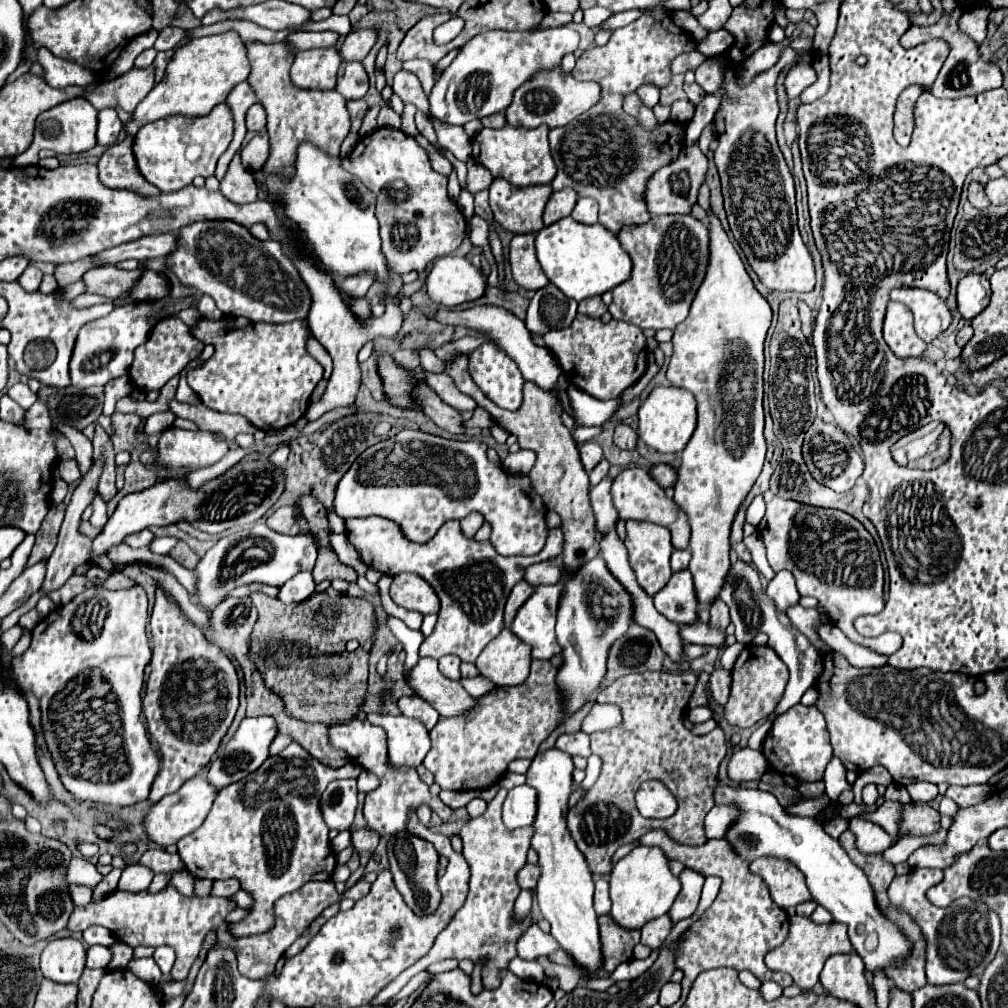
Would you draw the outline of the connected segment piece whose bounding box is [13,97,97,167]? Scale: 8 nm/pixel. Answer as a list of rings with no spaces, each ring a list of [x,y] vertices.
[[[75,97],[69,99],[45,113],[41,113],[37,117],[37,127],[35,127],[35,139],[31,143],[31,147],[17,155],[13,161],[13,167],[27,167],[27,165],[35,165],[37,163],[37,153],[41,149],[51,149],[55,153],[63,153],[63,155],[71,155],[71,153],[83,153],[89,151],[97,145],[95,141],[95,131],[97,131],[97,111],[95,107],[85,101],[83,97]]]

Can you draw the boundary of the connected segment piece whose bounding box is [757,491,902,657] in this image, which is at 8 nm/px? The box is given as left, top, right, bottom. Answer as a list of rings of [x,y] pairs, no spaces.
[[[771,491],[763,493],[767,513],[757,527],[767,547],[767,561],[773,571],[787,569],[795,575],[801,595],[815,597],[827,611],[833,625],[853,643],[869,647],[881,655],[893,655],[902,645],[899,634],[886,632],[878,637],[863,637],[855,631],[853,621],[859,615],[879,613],[883,601],[883,567],[879,549],[867,529],[855,517],[837,509],[819,509],[781,499]]]

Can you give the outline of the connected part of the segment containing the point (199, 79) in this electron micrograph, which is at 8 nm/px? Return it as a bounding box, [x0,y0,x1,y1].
[125,31,251,137]

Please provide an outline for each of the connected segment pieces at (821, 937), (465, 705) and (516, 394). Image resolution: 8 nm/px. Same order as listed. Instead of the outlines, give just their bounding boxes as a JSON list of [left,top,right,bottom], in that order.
[[765,917,851,991],[407,659,477,717],[469,341,525,411]]

